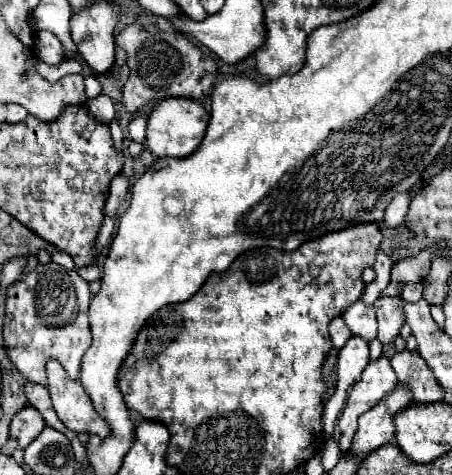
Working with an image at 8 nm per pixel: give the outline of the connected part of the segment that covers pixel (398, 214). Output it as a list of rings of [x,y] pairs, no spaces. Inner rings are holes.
[[[397,195],[387,211],[385,211],[385,217],[383,217],[383,223],[387,227],[399,227],[403,221],[405,221],[405,215],[407,215],[407,207],[409,207],[409,195]]]

